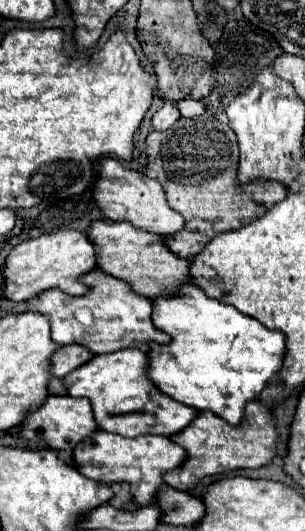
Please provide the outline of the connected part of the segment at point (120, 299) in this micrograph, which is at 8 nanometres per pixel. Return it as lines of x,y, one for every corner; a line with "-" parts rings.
93,269
81,275
81,283
89,287
89,291
81,297
71,297
59,289
49,289
35,297
35,301
27,301
29,311
37,311
51,321
51,339
59,345
77,343
87,347
95,355
103,355
119,349
129,349
135,345
145,345
149,341
171,341
169,335
157,331
151,323
151,299
137,295
121,279
115,279
101,269

